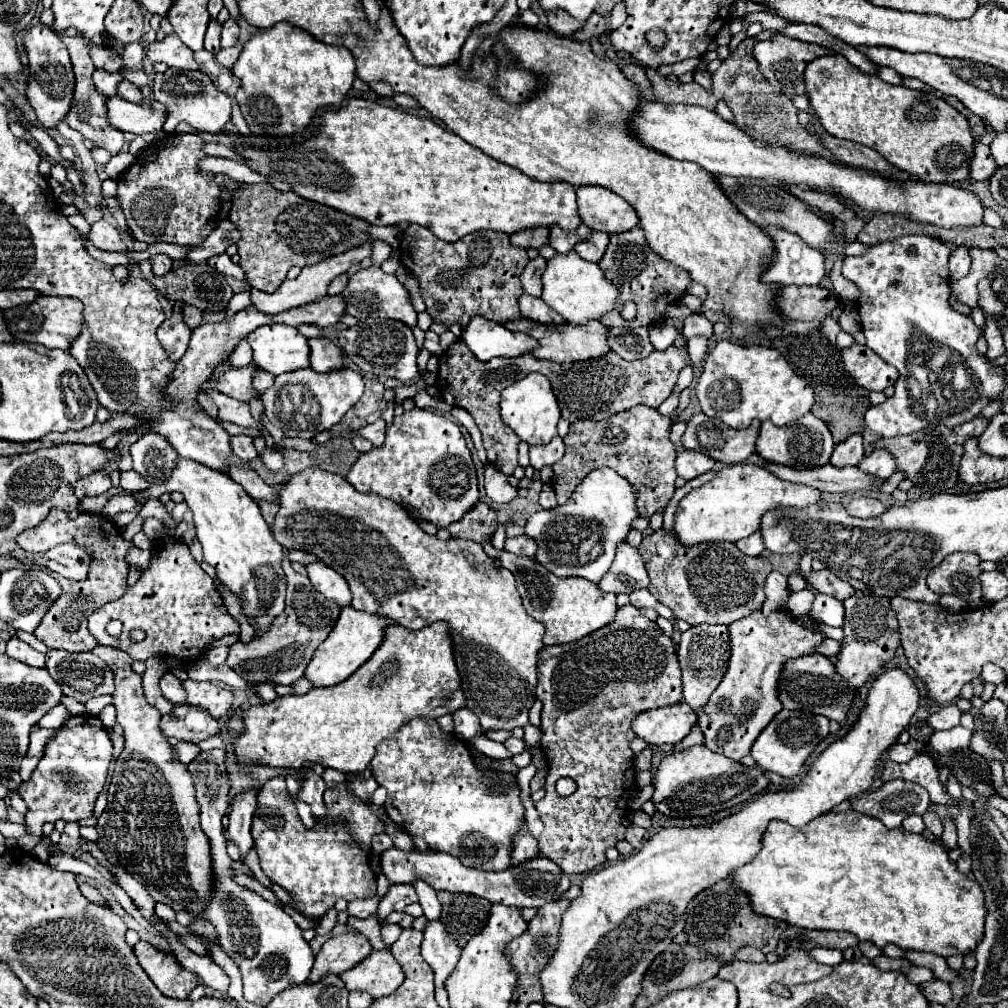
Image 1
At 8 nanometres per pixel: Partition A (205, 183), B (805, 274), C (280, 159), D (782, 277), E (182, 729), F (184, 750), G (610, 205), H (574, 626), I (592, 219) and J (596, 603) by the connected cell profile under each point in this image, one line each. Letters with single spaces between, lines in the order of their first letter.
A
B D
C
E
F
G I
H J

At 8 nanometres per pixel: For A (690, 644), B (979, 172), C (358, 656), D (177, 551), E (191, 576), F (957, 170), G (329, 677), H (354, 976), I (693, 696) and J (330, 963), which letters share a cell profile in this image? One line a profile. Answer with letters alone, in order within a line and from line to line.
A I
B
C G
D E
F
H
J

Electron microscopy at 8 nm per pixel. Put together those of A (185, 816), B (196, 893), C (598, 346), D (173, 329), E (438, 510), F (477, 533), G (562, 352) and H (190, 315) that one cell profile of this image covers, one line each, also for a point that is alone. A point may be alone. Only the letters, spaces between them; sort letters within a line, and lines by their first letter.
A B
C G
D
E
F
H

